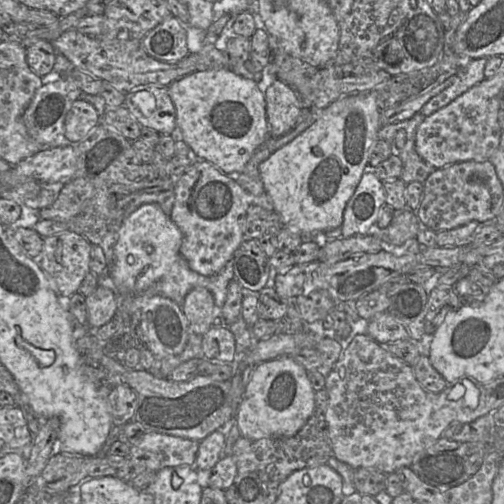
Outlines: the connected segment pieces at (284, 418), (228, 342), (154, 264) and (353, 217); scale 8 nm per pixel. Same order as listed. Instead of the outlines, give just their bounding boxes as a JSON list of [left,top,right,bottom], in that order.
[[236,357,314,440],[202,327,236,363],[110,204,182,294],[341,171,385,238]]

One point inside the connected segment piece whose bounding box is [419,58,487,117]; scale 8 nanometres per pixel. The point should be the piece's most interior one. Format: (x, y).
(471, 72)

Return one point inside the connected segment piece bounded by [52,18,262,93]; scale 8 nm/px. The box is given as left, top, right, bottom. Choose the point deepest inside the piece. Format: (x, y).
(112, 56)

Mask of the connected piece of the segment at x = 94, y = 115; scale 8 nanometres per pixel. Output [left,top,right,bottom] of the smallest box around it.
[64,99,100,143]

